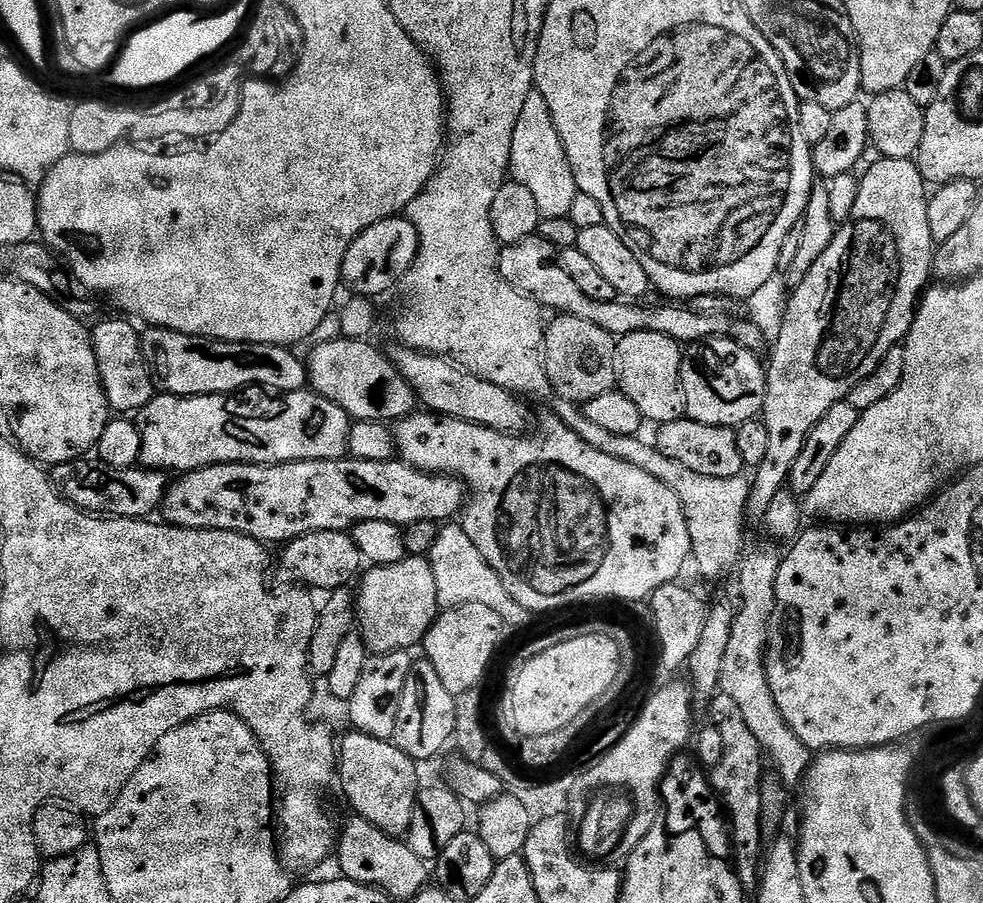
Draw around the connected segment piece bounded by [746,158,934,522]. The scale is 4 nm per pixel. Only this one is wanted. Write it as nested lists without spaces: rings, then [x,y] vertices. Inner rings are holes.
[[[883,158],[877,161],[869,166],[864,180],[859,181],[860,194],[848,226],[852,228],[836,235],[826,254],[814,262],[810,274],[791,289],[782,334],[771,345],[772,361],[769,359],[766,364],[768,385],[762,413],[770,447],[766,458],[754,469],[756,477],[750,480],[746,513],[749,521],[763,521],[778,490],[788,484],[788,476],[794,470],[794,462],[798,462],[798,454],[802,454],[802,446],[806,446],[810,430],[822,422],[833,406],[845,403],[850,390],[854,390],[862,378],[874,374],[874,366],[886,358],[888,351],[907,340],[917,307],[929,287],[934,255],[928,213],[929,185],[920,173],[919,163]]]

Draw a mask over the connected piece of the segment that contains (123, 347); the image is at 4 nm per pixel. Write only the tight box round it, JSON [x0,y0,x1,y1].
[91,319,158,414]

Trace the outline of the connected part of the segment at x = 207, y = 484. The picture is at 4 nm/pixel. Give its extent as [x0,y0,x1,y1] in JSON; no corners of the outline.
[162,458,466,546]

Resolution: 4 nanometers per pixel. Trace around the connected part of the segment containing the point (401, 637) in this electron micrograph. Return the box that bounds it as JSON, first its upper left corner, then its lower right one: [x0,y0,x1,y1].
[354,556,438,656]

